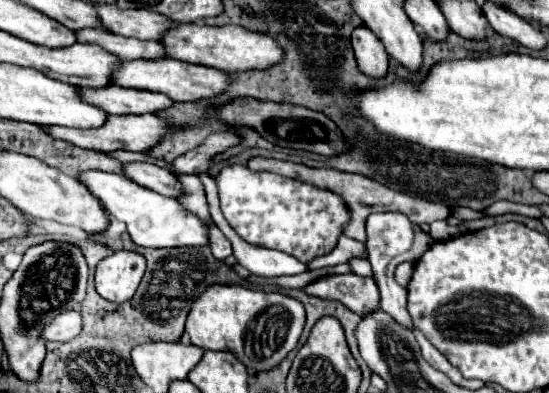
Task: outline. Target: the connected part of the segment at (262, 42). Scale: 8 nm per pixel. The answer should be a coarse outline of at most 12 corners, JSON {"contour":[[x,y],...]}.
{"contour":[[238,25],[166,31],[178,61],[226,73],[268,69],[282,47]]}

